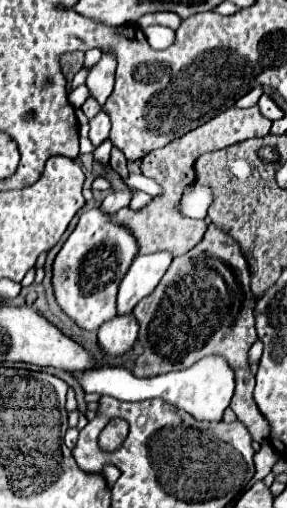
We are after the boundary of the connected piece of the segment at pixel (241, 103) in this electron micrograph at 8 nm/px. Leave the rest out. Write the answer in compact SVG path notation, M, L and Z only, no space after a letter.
M255 87L255 89L249 91L243 99L239 99L235 105L237 105L237 107L251 107L251 105L257 105L261 93L263 93L263 89L261 89L261 87Z

